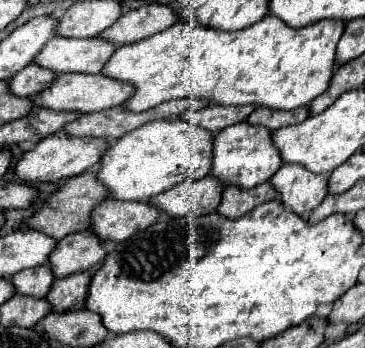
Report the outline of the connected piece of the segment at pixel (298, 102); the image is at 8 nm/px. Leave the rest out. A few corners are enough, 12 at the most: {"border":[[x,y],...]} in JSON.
{"border":[[344,22],[174,24],[102,74],[144,112],[178,98],[270,110],[328,88]]}

